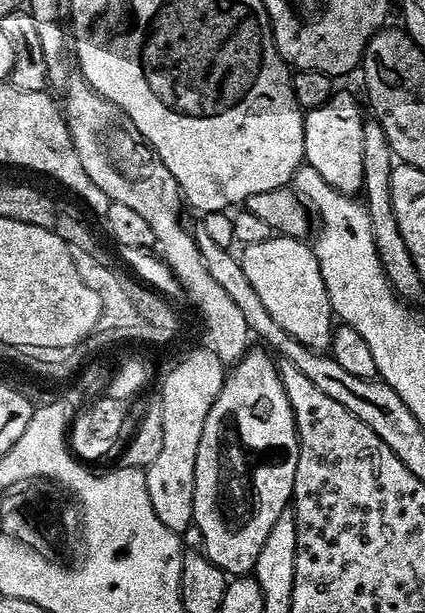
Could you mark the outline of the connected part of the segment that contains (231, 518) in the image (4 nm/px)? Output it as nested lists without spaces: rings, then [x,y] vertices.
[[[251,347],[238,363],[227,371],[225,380],[222,381],[222,389],[212,402],[212,410],[208,410],[208,418],[204,418],[204,434],[200,434],[200,450],[196,450],[196,486],[194,487],[194,523],[193,527],[200,530],[202,535],[201,547],[204,549],[207,558],[220,570],[226,572],[227,577],[244,576],[253,573],[256,566],[256,557],[260,554],[260,546],[268,539],[268,533],[272,531],[272,525],[276,518],[287,511],[294,495],[294,479],[296,478],[296,458],[298,457],[298,431],[292,414],[292,406],[288,402],[288,394],[284,390],[284,382],[278,373],[278,365],[275,357],[269,351],[261,347]]]

